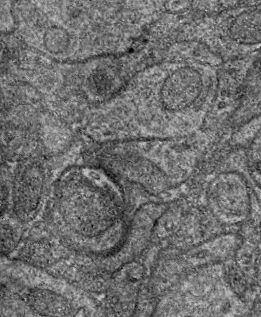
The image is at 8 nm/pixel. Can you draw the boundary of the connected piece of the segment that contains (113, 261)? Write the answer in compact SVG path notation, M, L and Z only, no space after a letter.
M147 203L135 213L130 227L126 228L124 244L112 255L98 260L98 269L110 274L117 272L124 264L137 260L151 243L156 221L168 209L168 204Z

